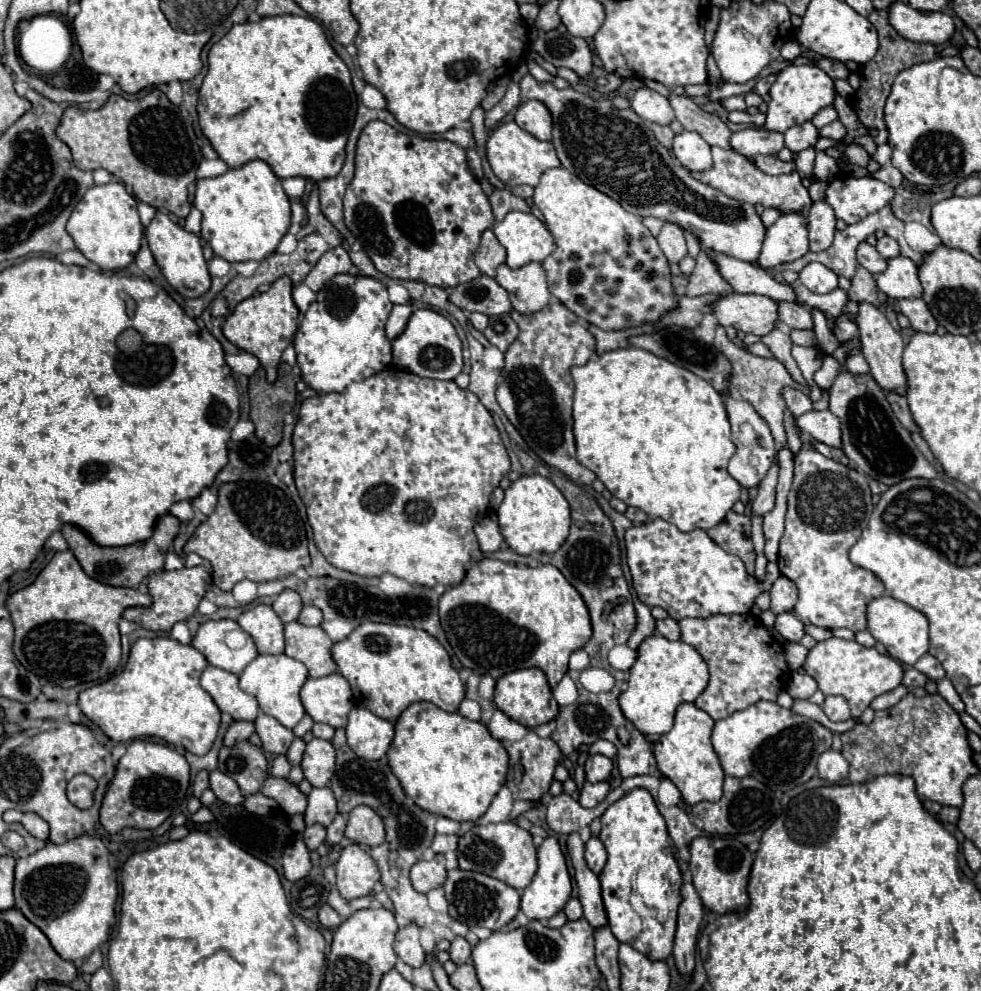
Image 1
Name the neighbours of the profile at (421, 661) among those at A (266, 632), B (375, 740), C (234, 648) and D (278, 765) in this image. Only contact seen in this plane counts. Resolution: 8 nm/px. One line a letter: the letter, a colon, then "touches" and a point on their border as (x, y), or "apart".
A: apart
B: touches (374, 713)
C: apart
D: apart

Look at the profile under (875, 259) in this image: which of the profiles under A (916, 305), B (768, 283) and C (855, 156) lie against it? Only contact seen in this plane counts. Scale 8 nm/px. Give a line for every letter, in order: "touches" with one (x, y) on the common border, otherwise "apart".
A: apart
B: apart
C: apart

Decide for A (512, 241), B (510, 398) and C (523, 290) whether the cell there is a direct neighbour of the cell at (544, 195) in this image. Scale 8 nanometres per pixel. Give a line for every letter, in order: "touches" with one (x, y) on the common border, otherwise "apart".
A: touches (554, 241)
B: touches (571, 311)
C: touches (546, 281)

